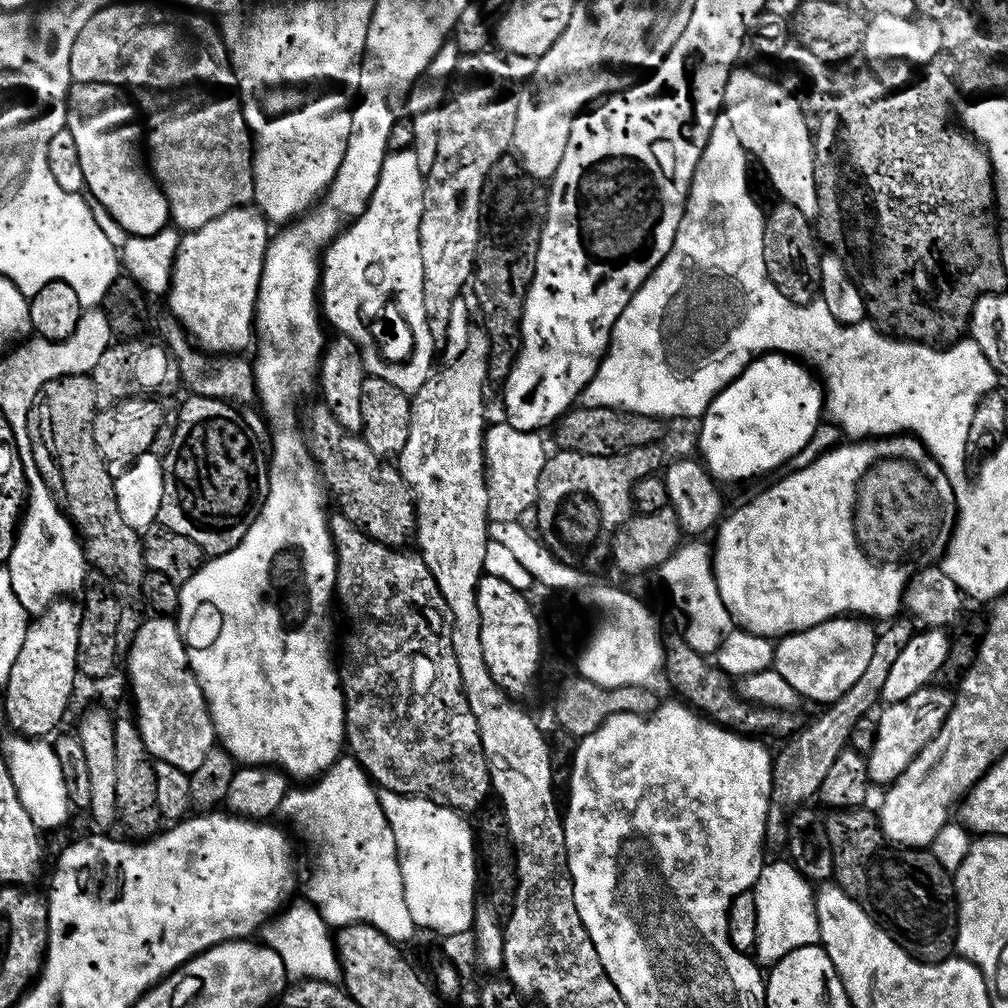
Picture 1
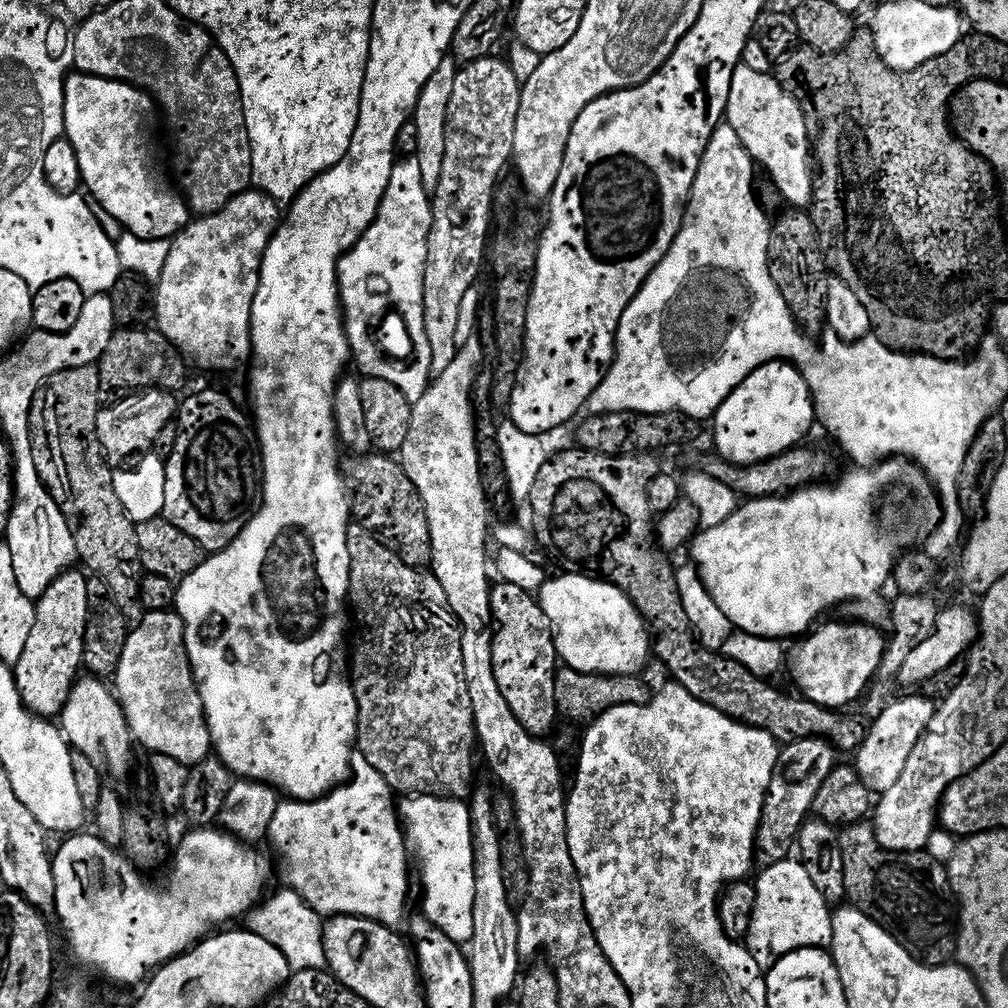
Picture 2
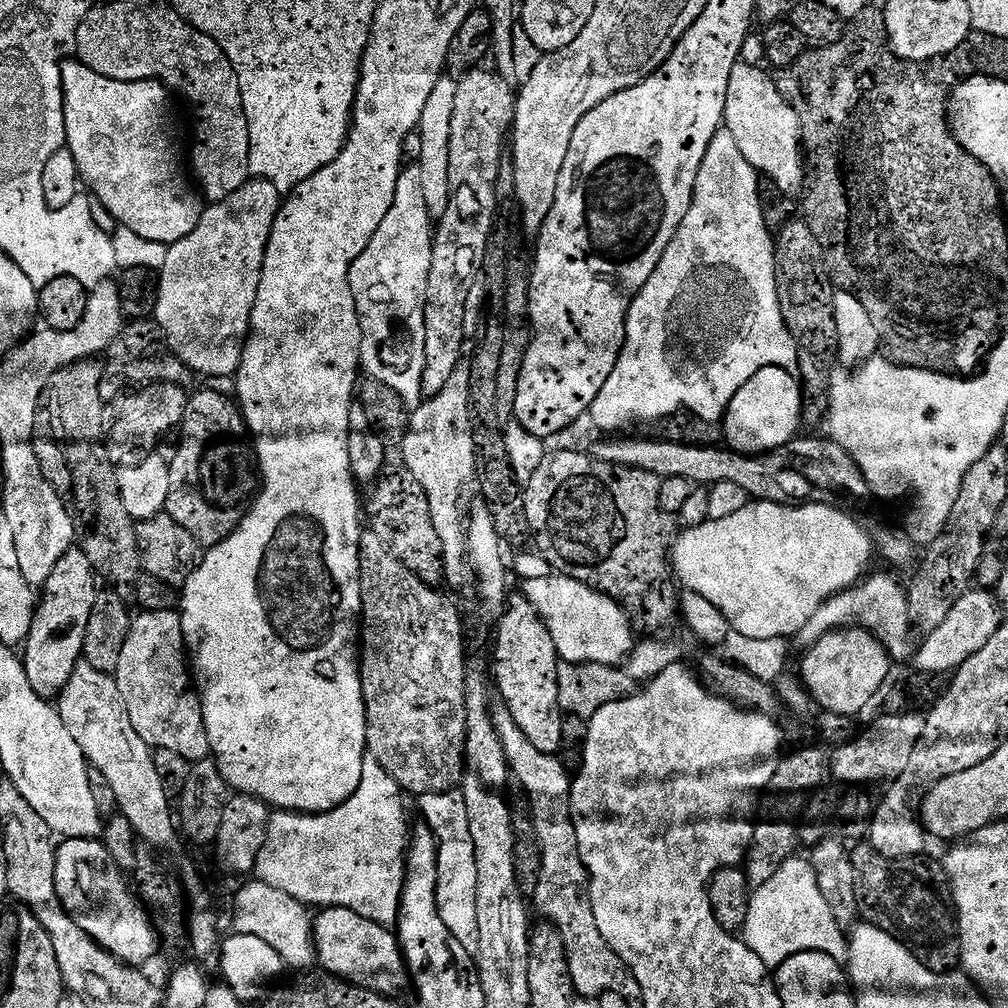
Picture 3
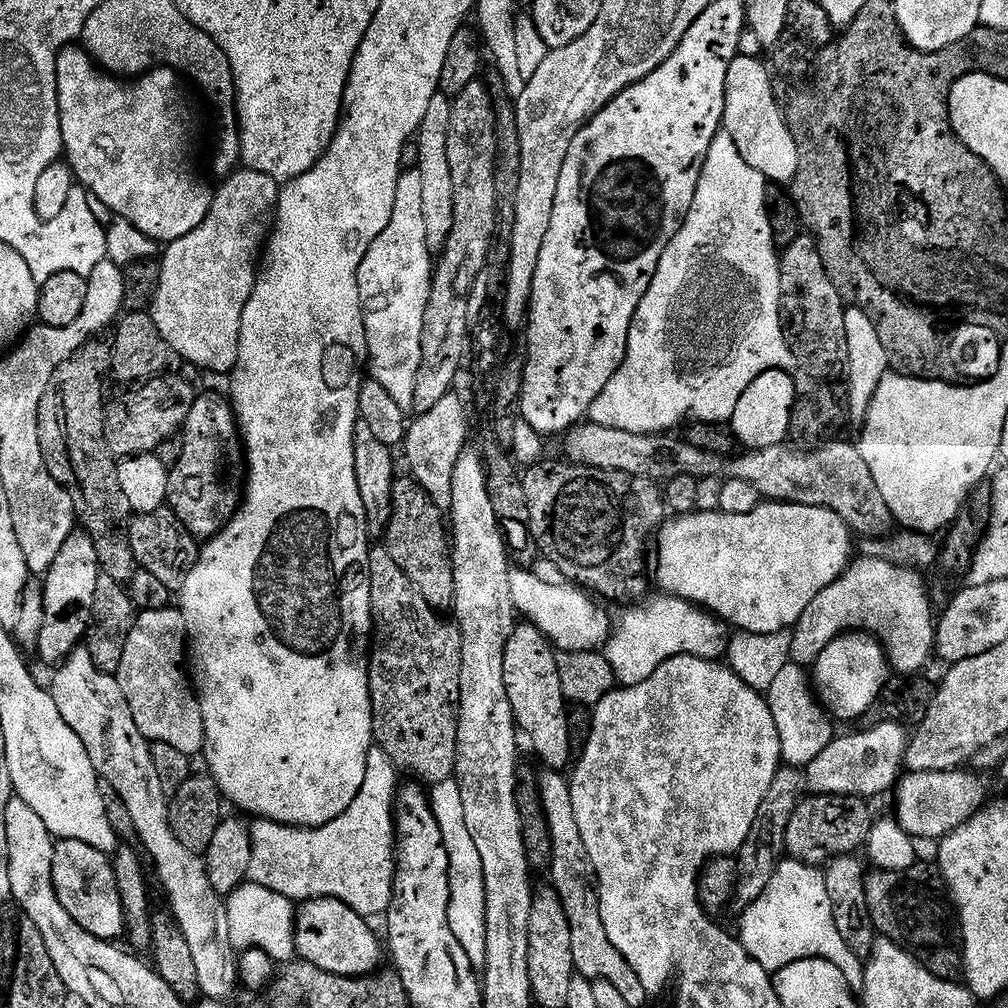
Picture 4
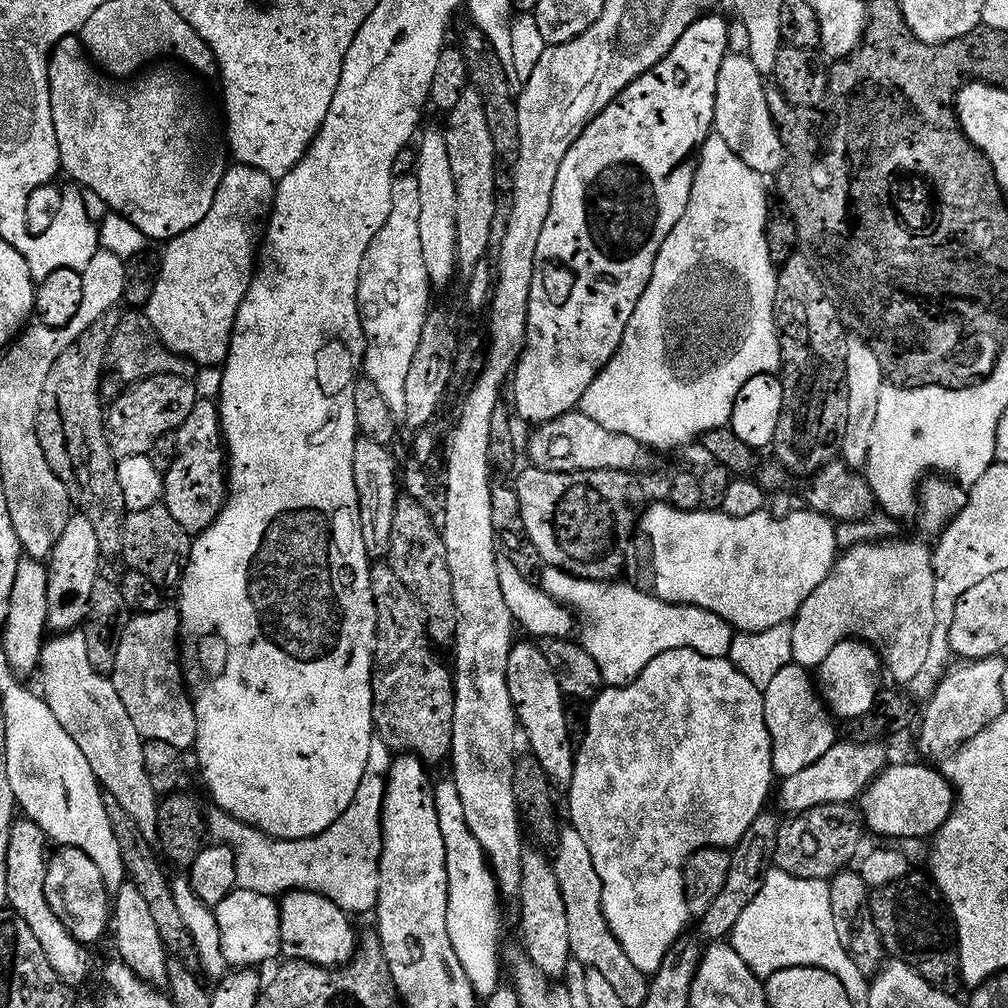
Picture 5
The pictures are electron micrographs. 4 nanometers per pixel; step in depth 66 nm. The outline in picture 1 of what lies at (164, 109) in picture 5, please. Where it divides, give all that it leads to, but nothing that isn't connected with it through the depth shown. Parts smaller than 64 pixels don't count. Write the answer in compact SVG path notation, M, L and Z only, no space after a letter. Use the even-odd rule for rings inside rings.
M76 84L68 96L67 130L74 134L91 199L100 203L128 231L129 237L153 236L170 227L172 207L146 163L141 133L116 132L138 116L137 105L124 96L127 95L112 84Z

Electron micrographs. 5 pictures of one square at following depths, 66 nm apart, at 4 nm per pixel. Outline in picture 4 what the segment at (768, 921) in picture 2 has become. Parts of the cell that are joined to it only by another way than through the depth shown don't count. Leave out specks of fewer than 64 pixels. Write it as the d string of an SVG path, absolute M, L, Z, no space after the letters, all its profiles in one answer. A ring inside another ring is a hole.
M791 858L781 859L774 878L770 878L770 886L766 886L766 890L762 890L762 894L749 908L743 909L741 916L744 917L740 920L738 939L746 951L770 974L780 972L786 966L790 966L799 960L825 960L834 966L838 966L838 970L842 970L846 982L853 990L860 990L863 986L865 965L852 952L847 940L844 940L842 934L838 932L834 915L831 914L824 875L825 873L819 867L799 864L797 860Z

